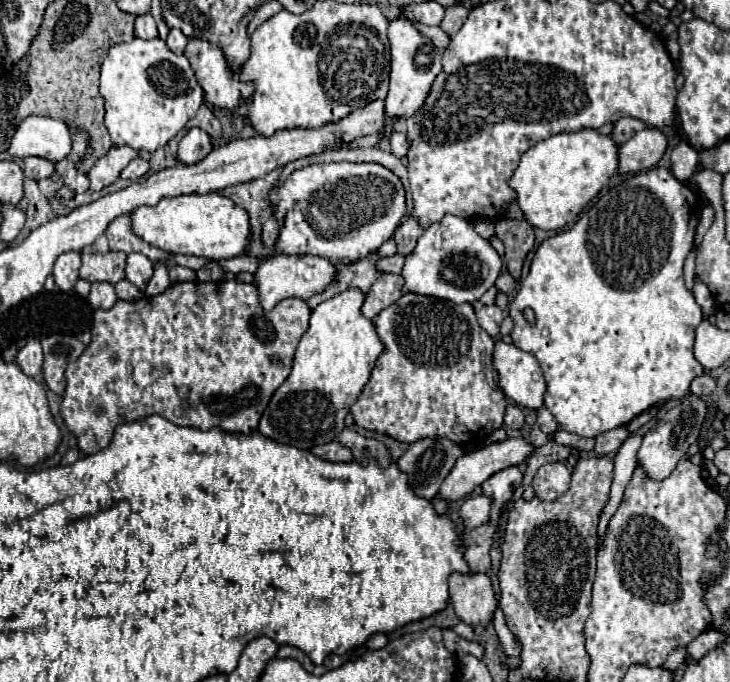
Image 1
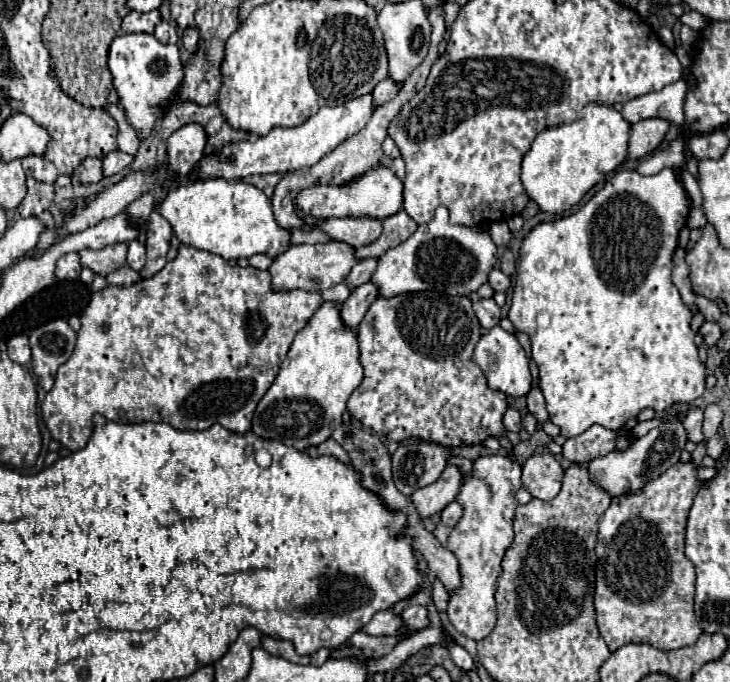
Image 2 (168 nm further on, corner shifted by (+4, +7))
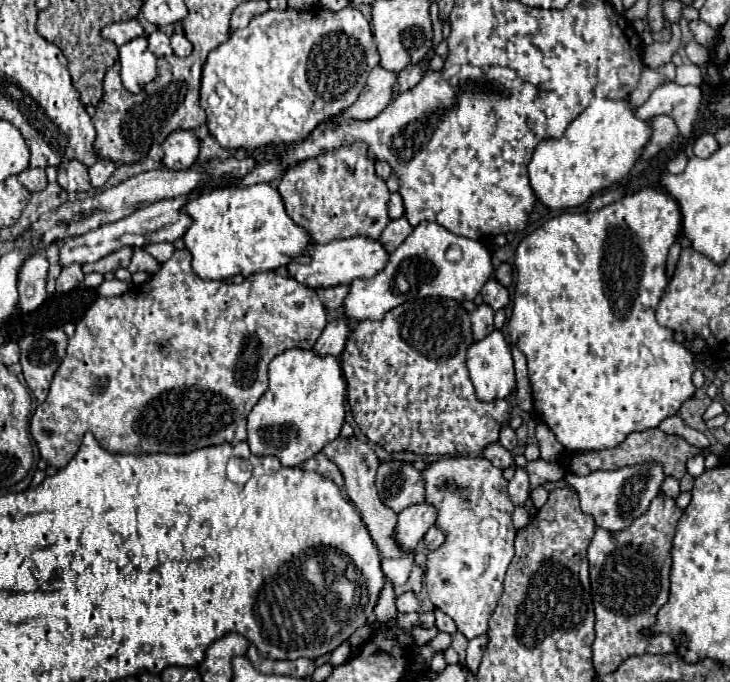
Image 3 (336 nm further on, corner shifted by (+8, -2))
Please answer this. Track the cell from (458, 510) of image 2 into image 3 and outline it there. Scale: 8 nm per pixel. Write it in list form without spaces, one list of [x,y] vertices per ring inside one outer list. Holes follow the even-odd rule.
[[[435,526],[433,528],[429,528],[427,530],[427,534],[425,534],[425,546],[429,548],[429,550],[437,550],[441,544],[443,544],[443,540],[445,540],[445,536],[441,534],[441,530],[437,530]]]

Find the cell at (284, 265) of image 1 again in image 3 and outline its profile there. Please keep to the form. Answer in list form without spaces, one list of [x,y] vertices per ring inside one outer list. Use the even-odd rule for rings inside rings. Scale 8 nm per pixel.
[[[355,236],[355,238],[341,238],[327,244],[313,244],[309,246],[311,260],[305,264],[291,262],[289,272],[293,278],[297,278],[301,284],[317,288],[317,286],[339,286],[339,284],[351,284],[355,278],[373,278],[377,272],[381,272],[389,260],[389,252],[379,240]]]

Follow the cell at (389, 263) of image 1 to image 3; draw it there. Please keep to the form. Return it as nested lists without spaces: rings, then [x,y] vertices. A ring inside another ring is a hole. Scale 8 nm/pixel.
[[[331,286],[331,288],[317,288],[317,296],[321,300],[321,304],[327,310],[337,310],[339,306],[343,306],[343,298],[349,292],[349,286]]]

